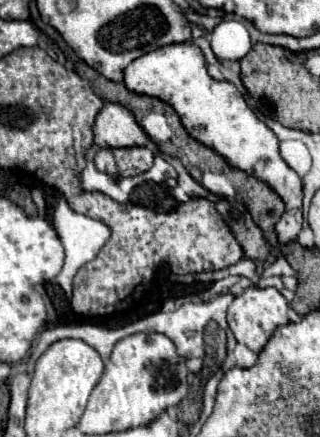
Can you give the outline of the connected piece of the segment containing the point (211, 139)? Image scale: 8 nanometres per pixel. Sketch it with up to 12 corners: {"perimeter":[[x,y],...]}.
{"perimeter":[[174,43],[124,69],[132,93],[172,105],[190,137],[268,183],[302,229],[302,179],[242,93]]}

